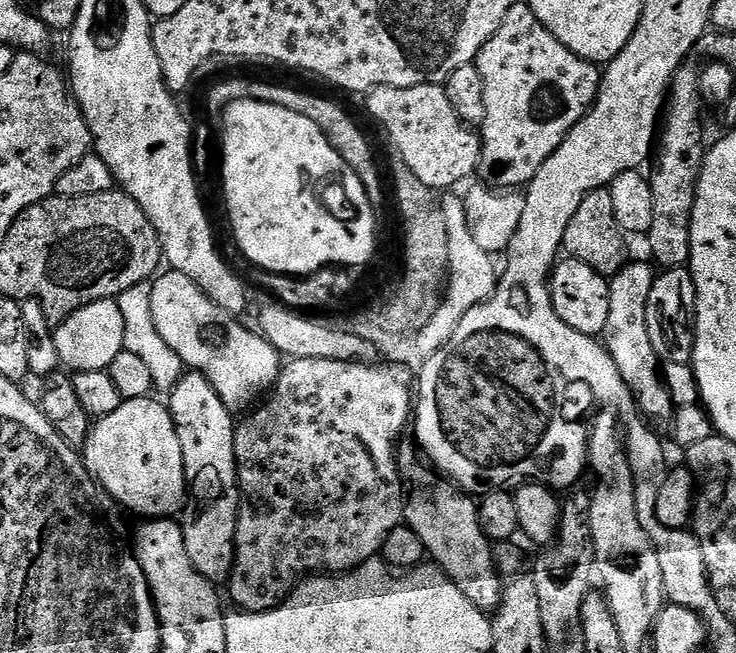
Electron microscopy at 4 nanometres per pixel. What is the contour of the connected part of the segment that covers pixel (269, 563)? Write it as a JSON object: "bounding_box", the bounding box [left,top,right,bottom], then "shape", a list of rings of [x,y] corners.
{"bounding_box":[226,358,414,612],"shape":[[[326,358],[288,360],[281,367],[275,387],[267,393],[263,403],[253,407],[244,416],[245,420],[236,424],[234,458],[236,459],[236,479],[240,490],[240,517],[236,523],[236,553],[226,587],[228,587],[229,598],[236,603],[233,605],[239,611],[265,612],[276,608],[296,587],[298,581],[309,574],[343,574],[352,571],[360,564],[373,559],[383,549],[384,539],[395,528],[405,523],[406,488],[404,492],[405,485],[398,471],[396,439],[403,434],[407,424],[409,427],[414,416],[414,376],[413,373],[411,376],[400,364],[380,363],[327,360]]]}

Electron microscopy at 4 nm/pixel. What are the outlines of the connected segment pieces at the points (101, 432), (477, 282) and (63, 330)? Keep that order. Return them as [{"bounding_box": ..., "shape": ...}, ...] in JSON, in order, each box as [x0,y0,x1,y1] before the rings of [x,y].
[{"bounding_box":[82,400,186,518],"shape":[[[125,400],[114,410],[114,414],[99,417],[93,423],[87,442],[82,445],[82,459],[92,479],[120,504],[125,504],[140,518],[172,518],[186,503],[186,481],[182,442],[178,442],[178,430],[168,412],[167,403],[147,400]]]},{"bounding_box":[415,194,498,358],"shape":[[[456,194],[445,195],[448,197],[440,200],[442,215],[446,217],[448,279],[430,322],[422,324],[419,332],[415,333],[416,352],[420,358],[433,356],[438,350],[442,350],[442,346],[446,346],[446,342],[450,342],[450,334],[458,330],[458,322],[462,322],[462,318],[466,318],[466,314],[474,310],[474,306],[483,304],[492,297],[498,279],[498,268],[492,265],[493,257],[486,250],[482,250],[470,234],[463,199],[459,195],[452,195]]]},{"bounding_box":[53,298,125,371],"shape":[[[114,298],[100,299],[80,307],[78,311],[72,312],[70,318],[57,325],[53,336],[61,365],[67,371],[107,371],[114,358],[124,349],[125,319],[122,317],[119,301]]]}]

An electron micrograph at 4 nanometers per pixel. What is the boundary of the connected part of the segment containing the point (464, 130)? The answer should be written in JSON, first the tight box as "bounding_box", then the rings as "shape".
{"bounding_box":[366,84,481,190],"shape":[[[423,84],[422,86],[406,86],[405,88],[395,88],[394,86],[378,86],[373,88],[371,92],[367,93],[366,100],[368,100],[368,112],[377,120],[378,123],[384,127],[386,135],[392,139],[392,144],[396,147],[395,155],[406,162],[406,166],[410,166],[410,170],[414,170],[414,174],[418,174],[421,182],[426,182],[426,186],[430,186],[433,190],[441,190],[440,188],[448,188],[444,190],[452,190],[455,184],[463,182],[467,176],[475,177],[480,167],[480,142],[481,139],[475,127],[469,126],[461,120],[459,114],[454,110],[454,106],[450,106],[450,98],[447,91],[439,84]]]}

